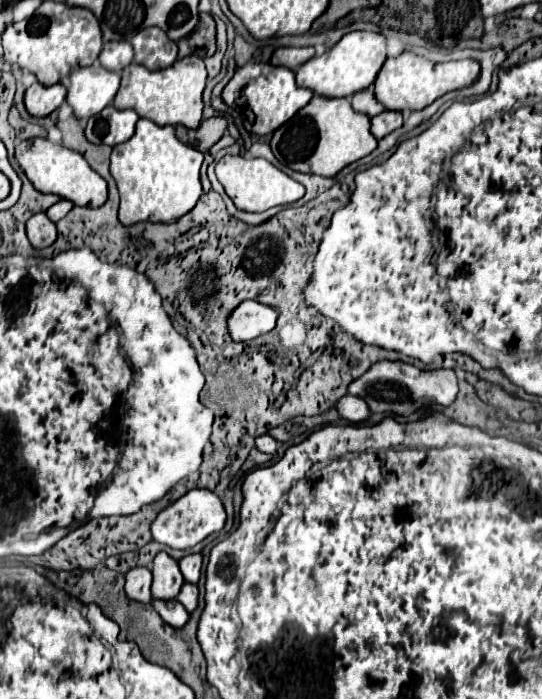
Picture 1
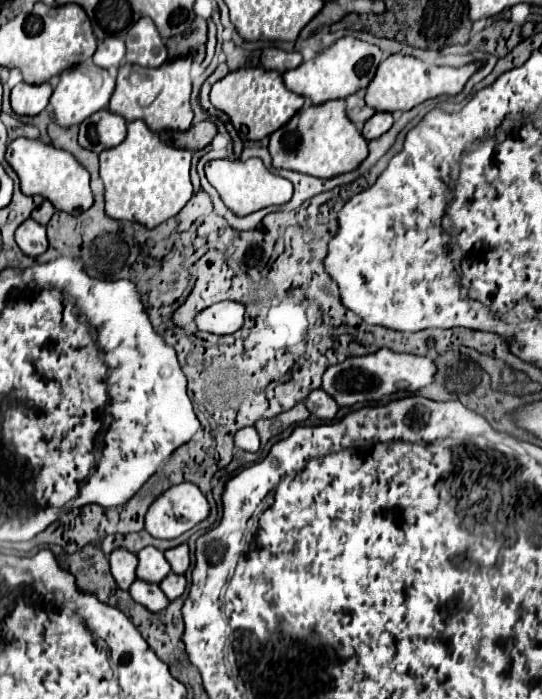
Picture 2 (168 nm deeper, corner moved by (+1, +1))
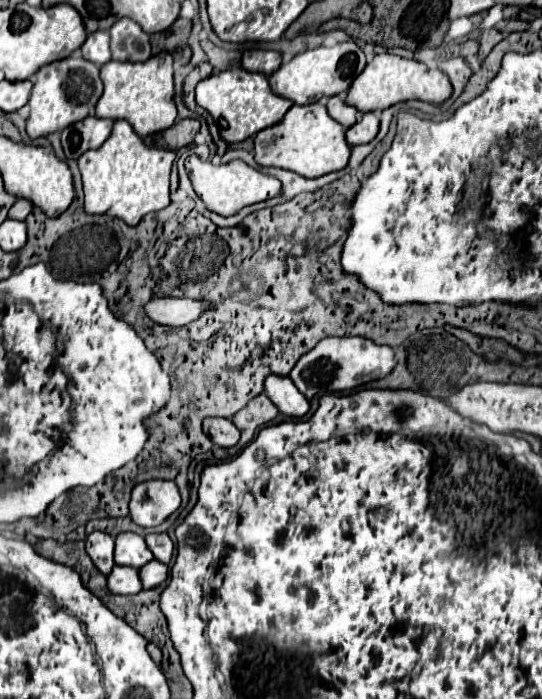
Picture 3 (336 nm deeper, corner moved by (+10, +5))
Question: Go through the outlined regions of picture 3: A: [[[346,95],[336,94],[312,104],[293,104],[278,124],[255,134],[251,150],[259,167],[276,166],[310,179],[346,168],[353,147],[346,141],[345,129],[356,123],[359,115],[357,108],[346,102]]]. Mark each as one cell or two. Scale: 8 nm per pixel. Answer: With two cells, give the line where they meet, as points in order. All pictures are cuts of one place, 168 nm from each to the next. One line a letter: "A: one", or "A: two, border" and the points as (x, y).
A: two, border (326, 100), (327, 113), (344, 129)

